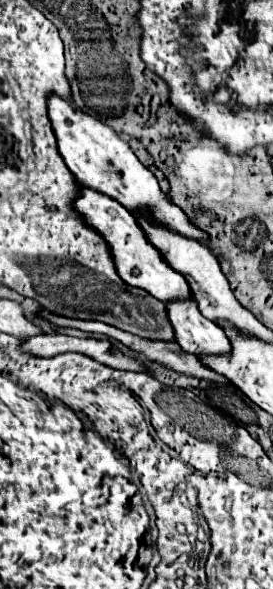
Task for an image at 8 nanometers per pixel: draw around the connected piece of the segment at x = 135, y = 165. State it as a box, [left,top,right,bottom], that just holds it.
[46,93,208,241]

